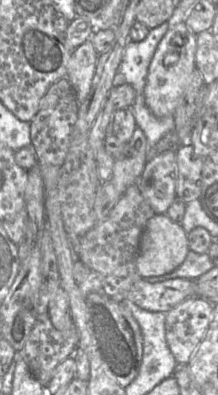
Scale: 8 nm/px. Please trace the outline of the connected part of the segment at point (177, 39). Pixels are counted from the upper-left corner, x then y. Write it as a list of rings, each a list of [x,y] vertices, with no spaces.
[[[170,19],[169,28],[161,39],[150,63],[144,89],[145,103],[157,118],[174,115],[177,104],[196,69],[196,34],[186,25],[184,19]]]

